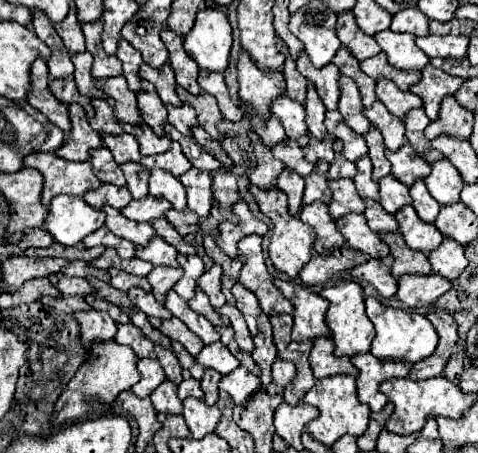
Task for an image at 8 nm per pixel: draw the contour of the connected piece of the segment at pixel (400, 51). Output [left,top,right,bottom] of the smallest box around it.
[374,30,428,70]

